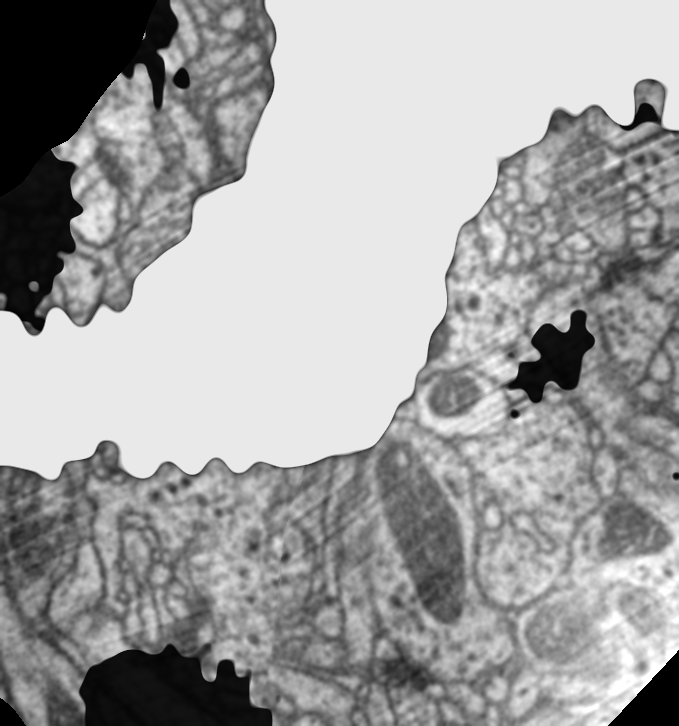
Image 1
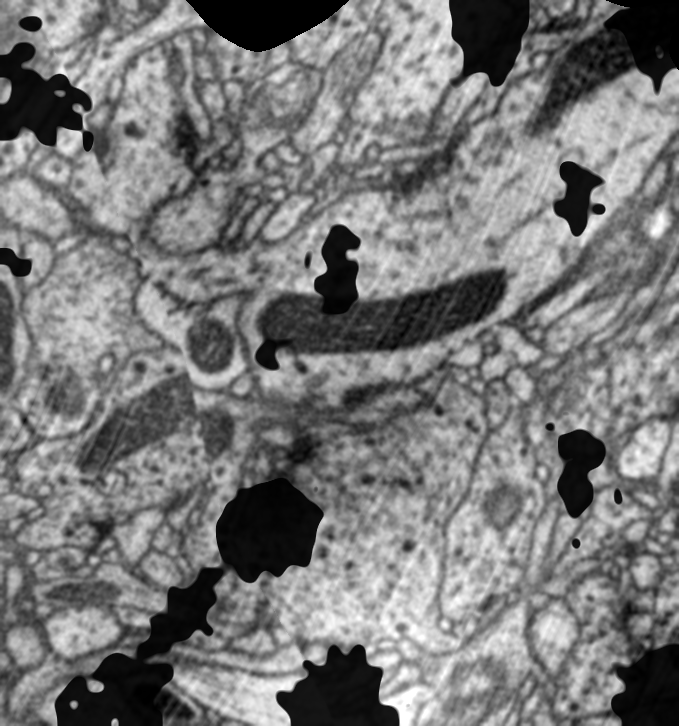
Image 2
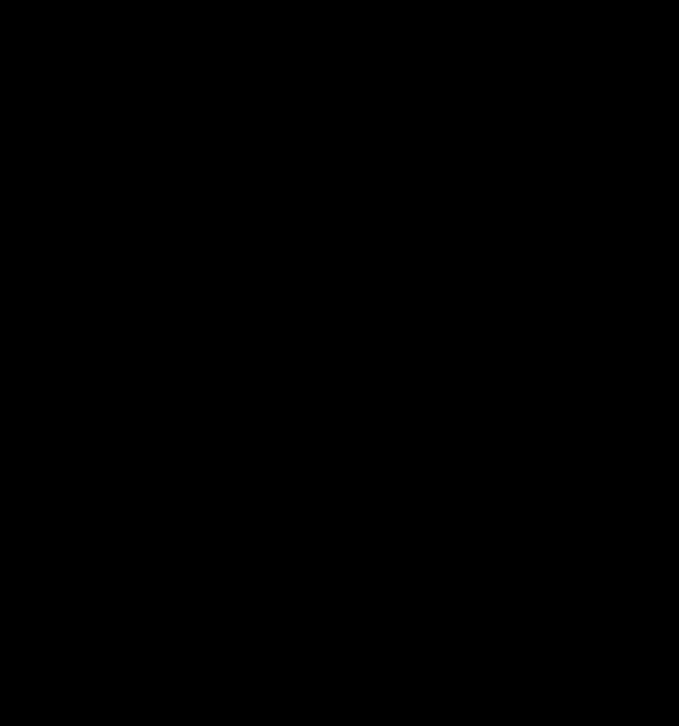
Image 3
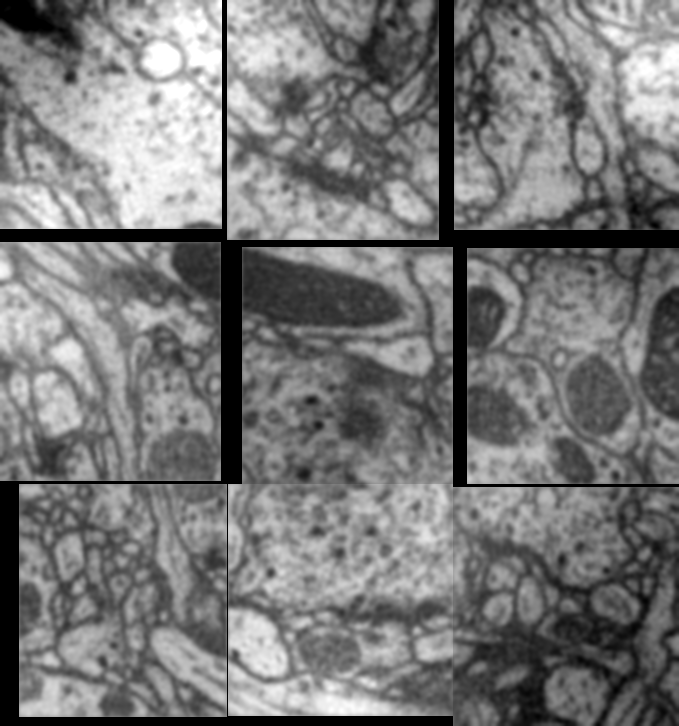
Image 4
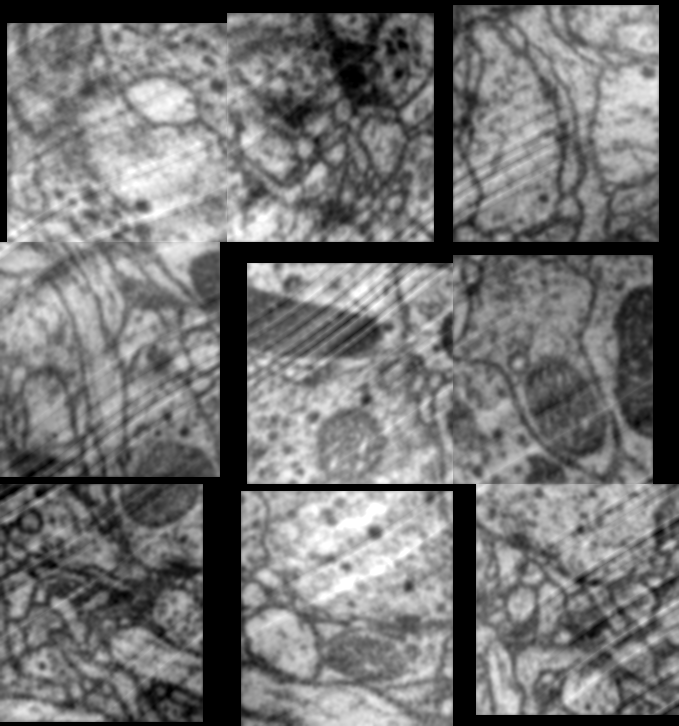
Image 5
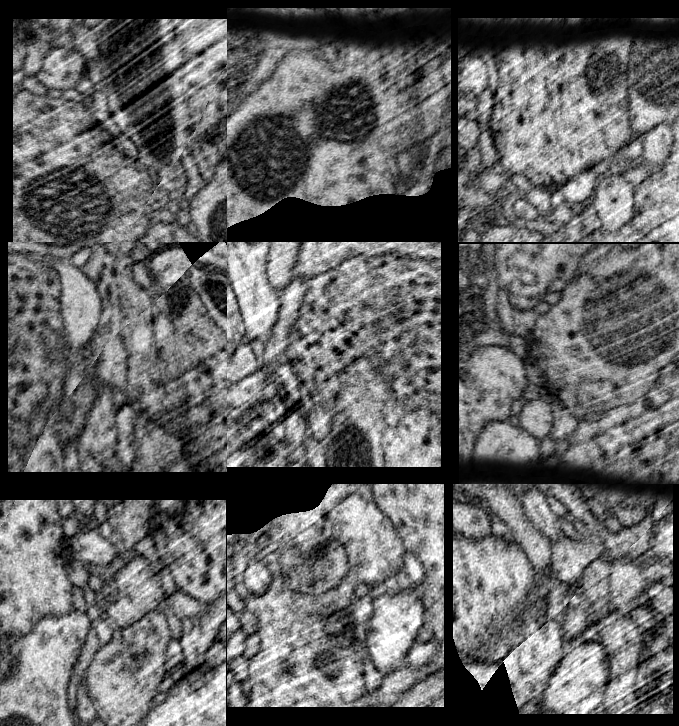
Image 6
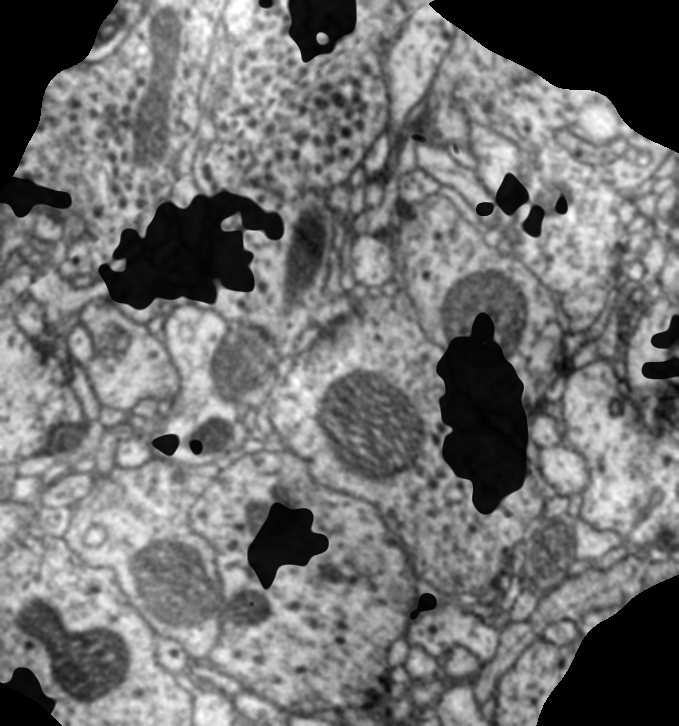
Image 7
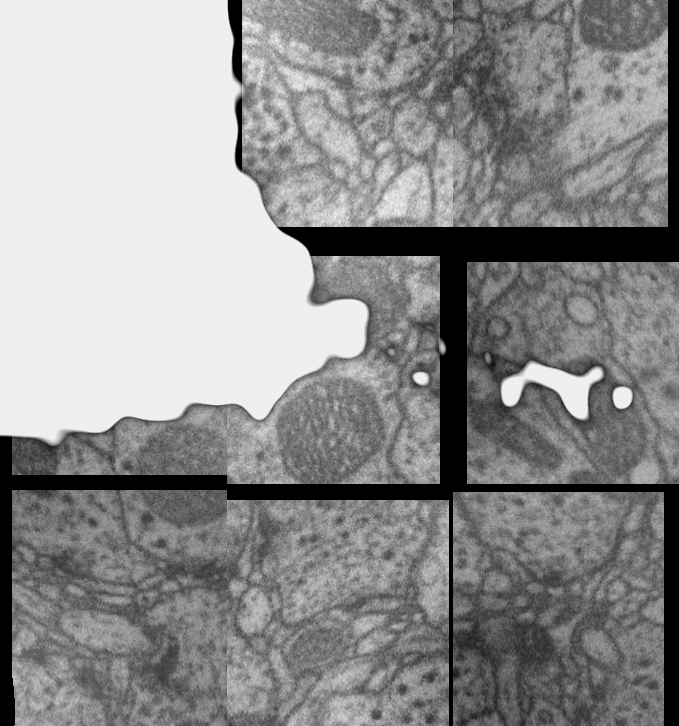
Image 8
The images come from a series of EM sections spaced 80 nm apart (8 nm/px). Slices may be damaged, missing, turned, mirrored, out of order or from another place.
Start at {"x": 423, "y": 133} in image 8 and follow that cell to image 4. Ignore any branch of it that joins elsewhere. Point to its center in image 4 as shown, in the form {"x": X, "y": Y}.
{"x": 372, "y": 115}

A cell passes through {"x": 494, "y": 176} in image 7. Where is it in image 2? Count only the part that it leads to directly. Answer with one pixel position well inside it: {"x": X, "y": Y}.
{"x": 642, "y": 459}

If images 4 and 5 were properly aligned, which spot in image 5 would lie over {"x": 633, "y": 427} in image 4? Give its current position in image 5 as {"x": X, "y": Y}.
{"x": 612, "y": 446}

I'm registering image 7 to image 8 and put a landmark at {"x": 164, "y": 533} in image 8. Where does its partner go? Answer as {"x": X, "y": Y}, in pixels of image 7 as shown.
{"x": 536, "y": 319}

